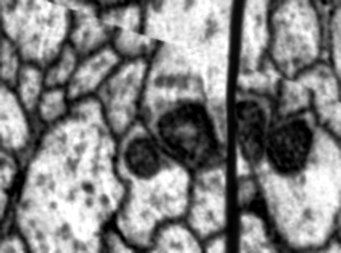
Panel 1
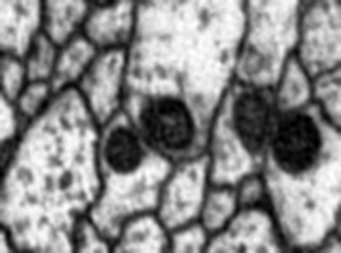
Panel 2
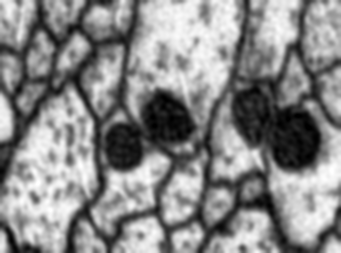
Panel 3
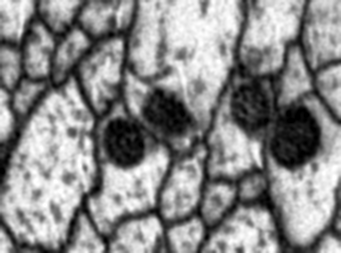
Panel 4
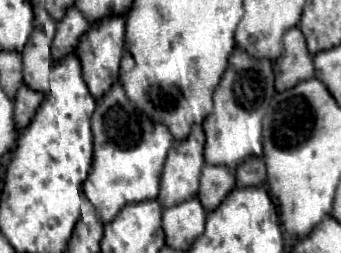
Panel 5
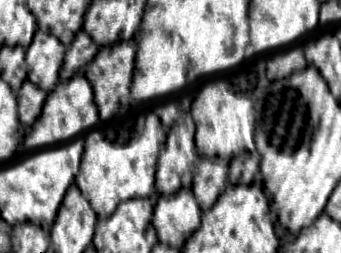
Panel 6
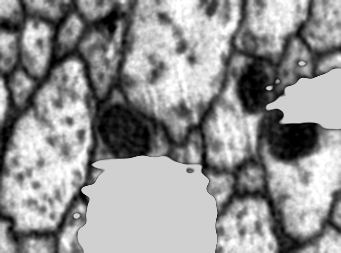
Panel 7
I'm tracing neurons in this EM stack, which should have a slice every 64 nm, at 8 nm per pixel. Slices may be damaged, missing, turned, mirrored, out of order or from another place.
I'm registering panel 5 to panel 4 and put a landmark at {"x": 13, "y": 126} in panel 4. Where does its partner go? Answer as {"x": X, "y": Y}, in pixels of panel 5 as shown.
{"x": 14, "y": 138}

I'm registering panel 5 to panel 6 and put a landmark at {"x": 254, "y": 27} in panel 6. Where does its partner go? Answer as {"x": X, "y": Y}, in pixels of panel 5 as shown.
{"x": 246, "y": 1}

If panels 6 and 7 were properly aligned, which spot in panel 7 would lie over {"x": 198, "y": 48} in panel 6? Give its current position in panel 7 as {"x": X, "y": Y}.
{"x": 191, "y": 33}

